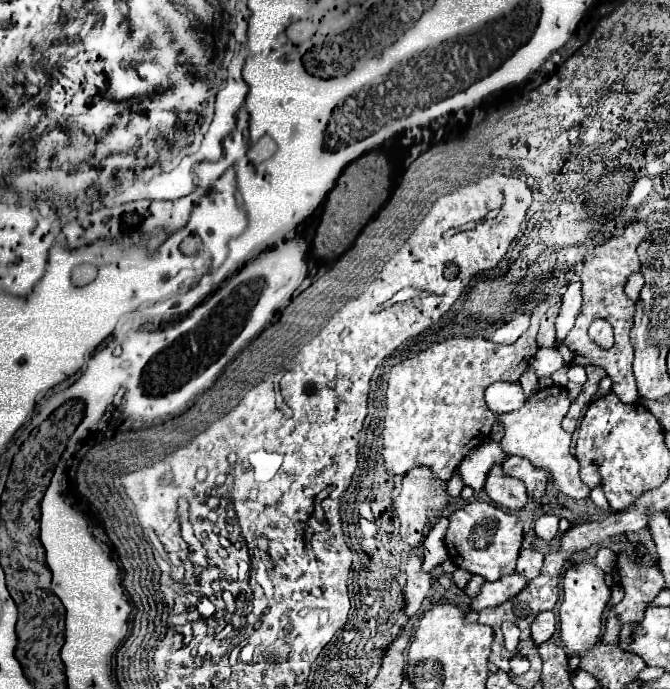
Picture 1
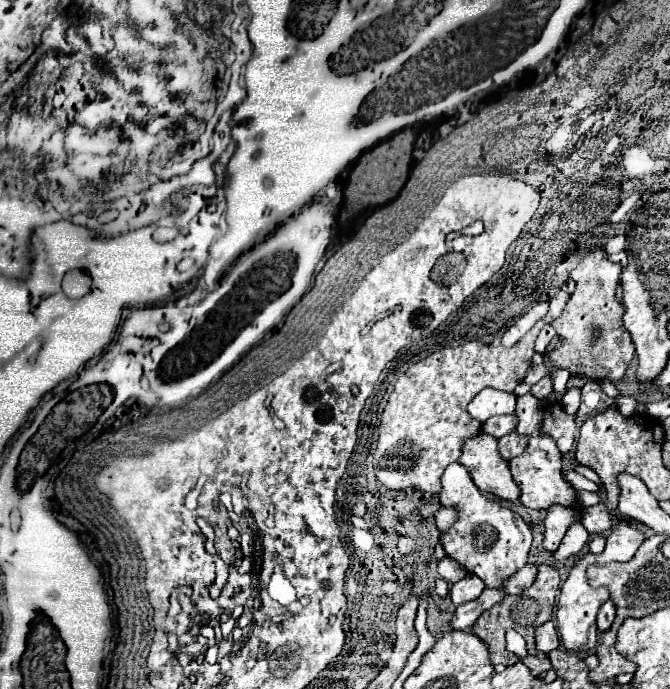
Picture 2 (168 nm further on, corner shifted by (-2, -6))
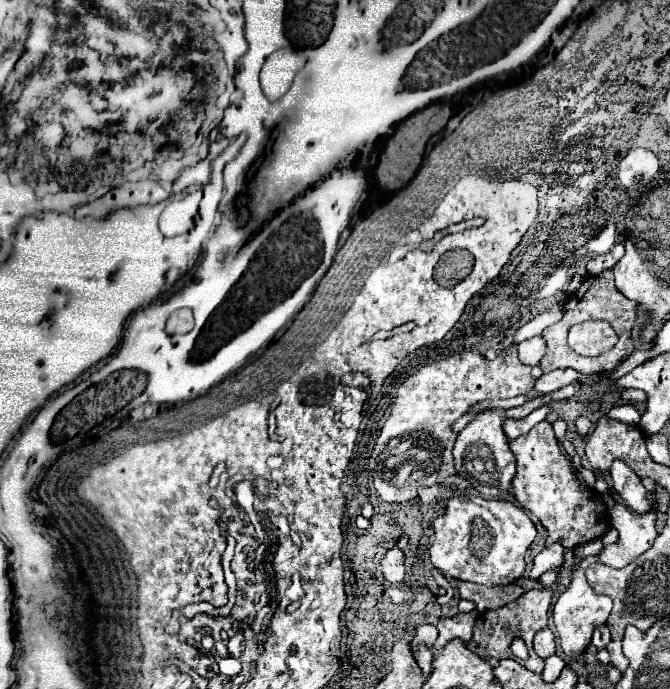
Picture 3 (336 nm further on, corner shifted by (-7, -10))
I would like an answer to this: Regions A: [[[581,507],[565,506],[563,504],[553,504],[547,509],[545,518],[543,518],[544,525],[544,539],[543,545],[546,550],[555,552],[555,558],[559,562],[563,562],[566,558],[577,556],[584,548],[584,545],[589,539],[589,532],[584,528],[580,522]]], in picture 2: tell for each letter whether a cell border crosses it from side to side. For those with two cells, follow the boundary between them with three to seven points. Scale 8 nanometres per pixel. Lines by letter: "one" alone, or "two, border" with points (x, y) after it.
A: two, border (579, 521), (576, 521), (565, 532), (555, 551)

